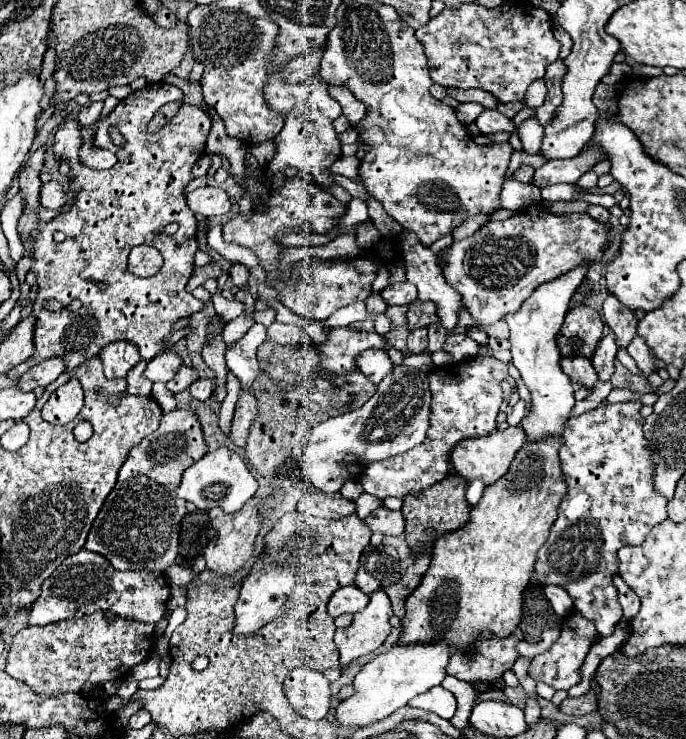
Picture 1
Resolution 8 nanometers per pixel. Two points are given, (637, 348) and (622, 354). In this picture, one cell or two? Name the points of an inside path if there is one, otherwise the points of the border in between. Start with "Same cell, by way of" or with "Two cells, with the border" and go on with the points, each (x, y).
Two cells, with the border (627, 349), (629, 356), (635, 360), (639, 372), (645, 378), (648, 378)

